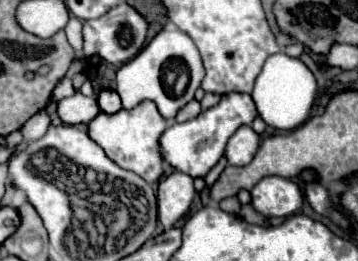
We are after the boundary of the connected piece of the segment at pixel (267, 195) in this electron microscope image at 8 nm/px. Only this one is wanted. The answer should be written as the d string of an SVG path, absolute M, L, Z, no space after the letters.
M264 177L252 191L252 205L264 217L288 217L304 203L304 191L292 179Z

